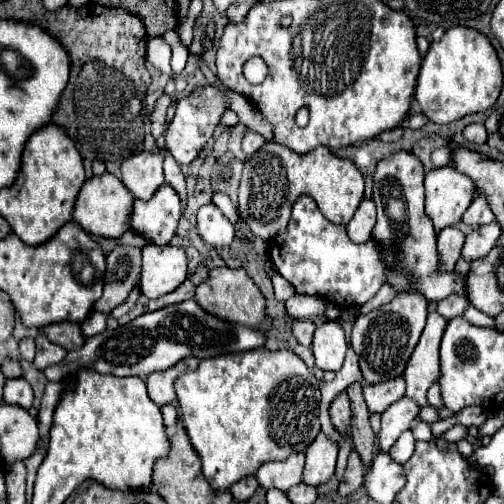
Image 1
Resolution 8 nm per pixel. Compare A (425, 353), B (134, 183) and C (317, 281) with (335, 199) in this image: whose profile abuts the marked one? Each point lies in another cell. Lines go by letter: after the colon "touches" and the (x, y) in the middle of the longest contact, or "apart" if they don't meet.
A: apart
B: apart
C: touches (319, 211)

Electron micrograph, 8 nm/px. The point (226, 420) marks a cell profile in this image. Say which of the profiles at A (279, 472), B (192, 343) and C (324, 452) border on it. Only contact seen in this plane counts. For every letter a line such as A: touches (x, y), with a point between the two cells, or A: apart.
A: touches (278, 460)
B: touches (230, 353)
C: touches (311, 442)

